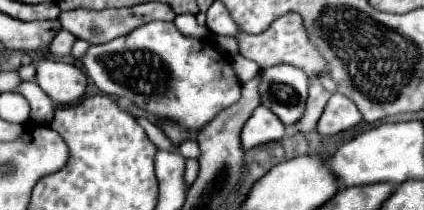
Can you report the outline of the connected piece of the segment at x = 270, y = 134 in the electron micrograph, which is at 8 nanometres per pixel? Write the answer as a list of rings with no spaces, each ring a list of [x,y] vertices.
[[[258,106],[248,118],[248,122],[244,124],[240,140],[242,140],[242,148],[248,150],[258,144],[282,140],[284,134],[286,134],[286,128],[280,122],[280,118],[276,118],[266,106]]]

